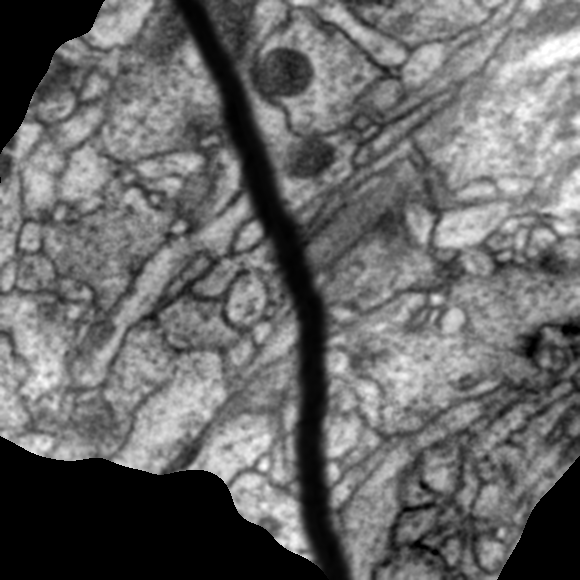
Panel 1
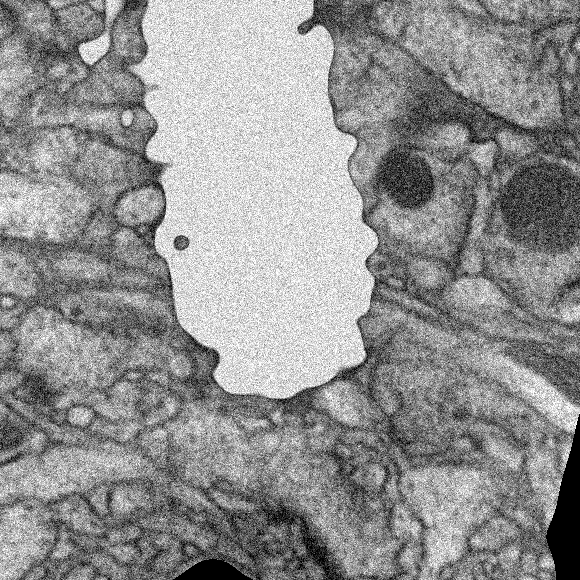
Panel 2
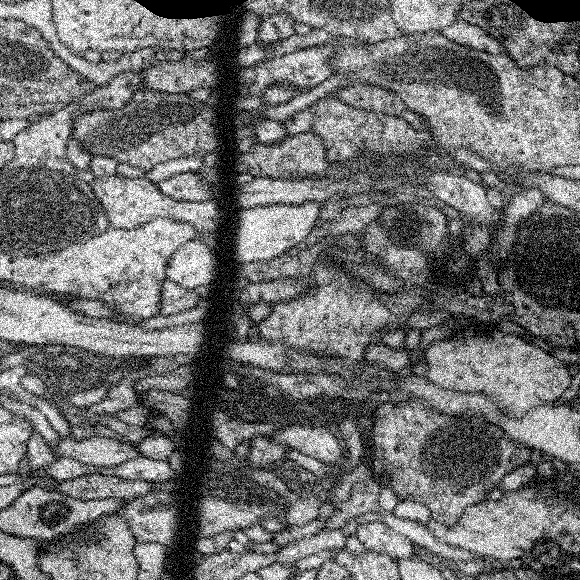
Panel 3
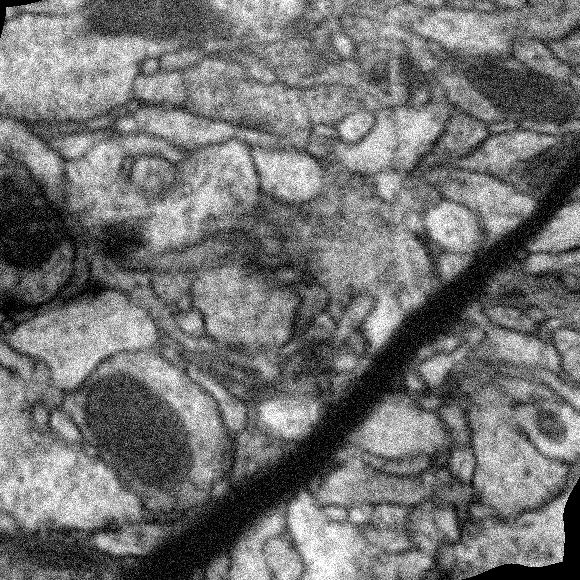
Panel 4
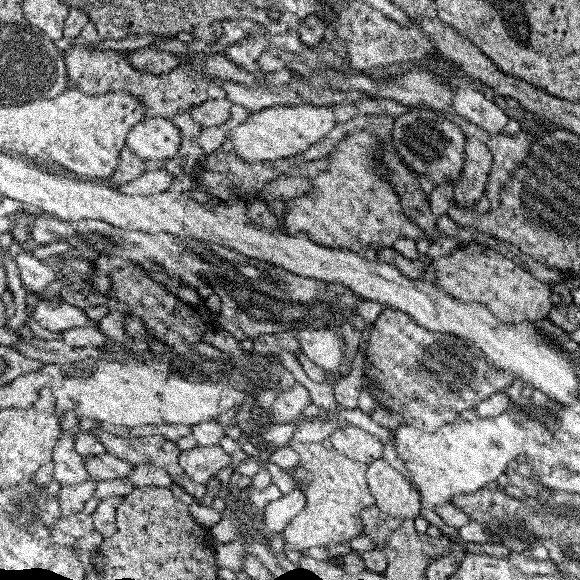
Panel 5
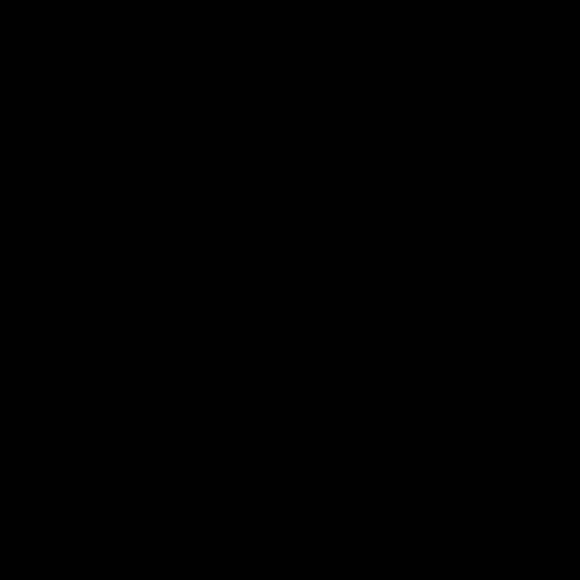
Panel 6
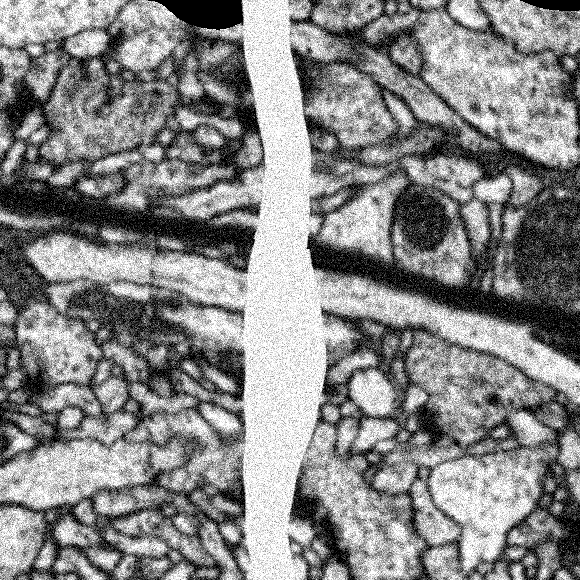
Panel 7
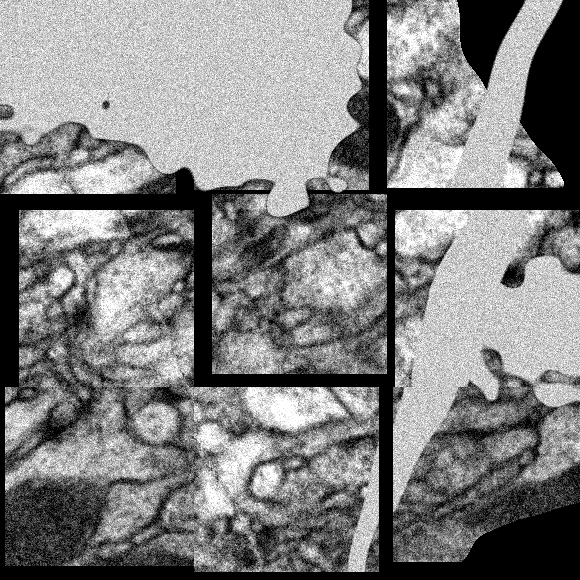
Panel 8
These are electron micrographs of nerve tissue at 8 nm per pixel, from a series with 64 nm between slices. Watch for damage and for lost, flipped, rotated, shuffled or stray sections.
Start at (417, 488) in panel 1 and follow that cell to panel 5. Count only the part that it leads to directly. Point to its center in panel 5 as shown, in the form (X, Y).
(87, 444)

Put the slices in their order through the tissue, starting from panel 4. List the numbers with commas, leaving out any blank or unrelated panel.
4, 8, 3, 5, 7, 2, 1

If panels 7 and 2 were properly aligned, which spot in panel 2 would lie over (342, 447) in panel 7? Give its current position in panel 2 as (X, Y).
(311, 451)

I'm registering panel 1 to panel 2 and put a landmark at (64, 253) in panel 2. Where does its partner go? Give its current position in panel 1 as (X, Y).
(246, 393)

